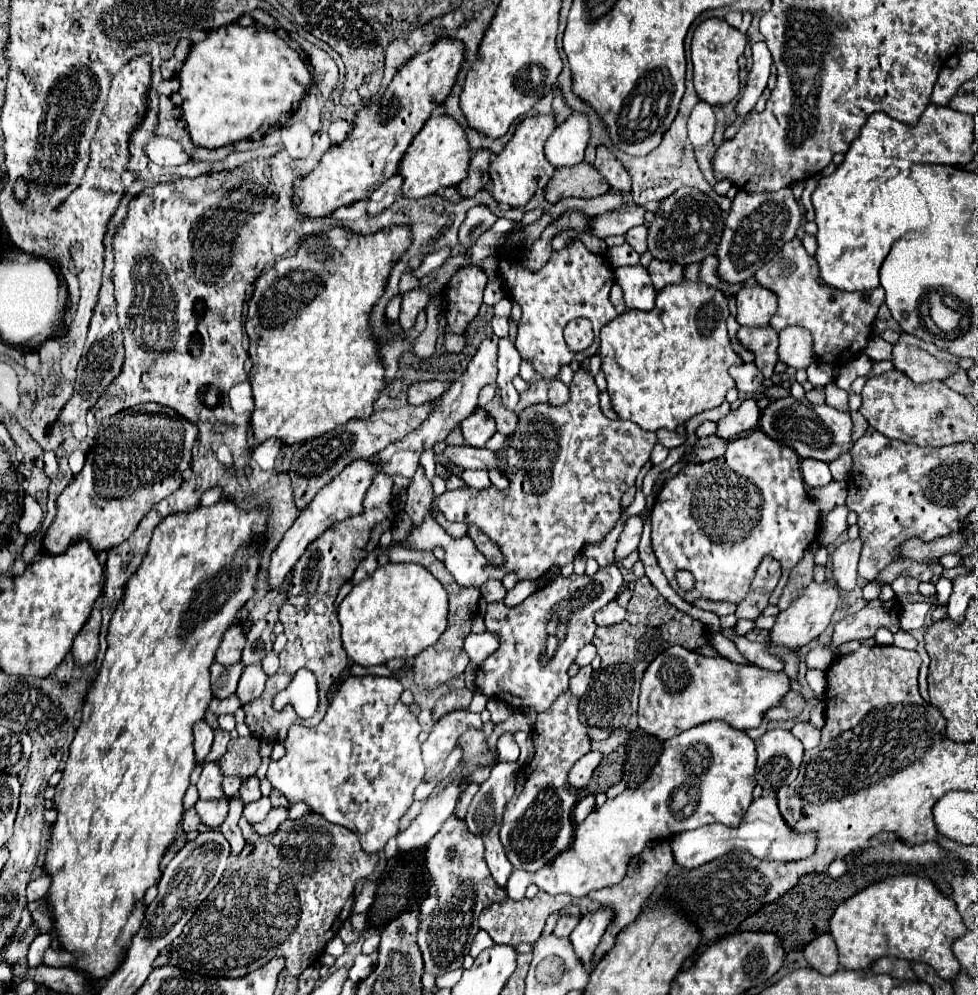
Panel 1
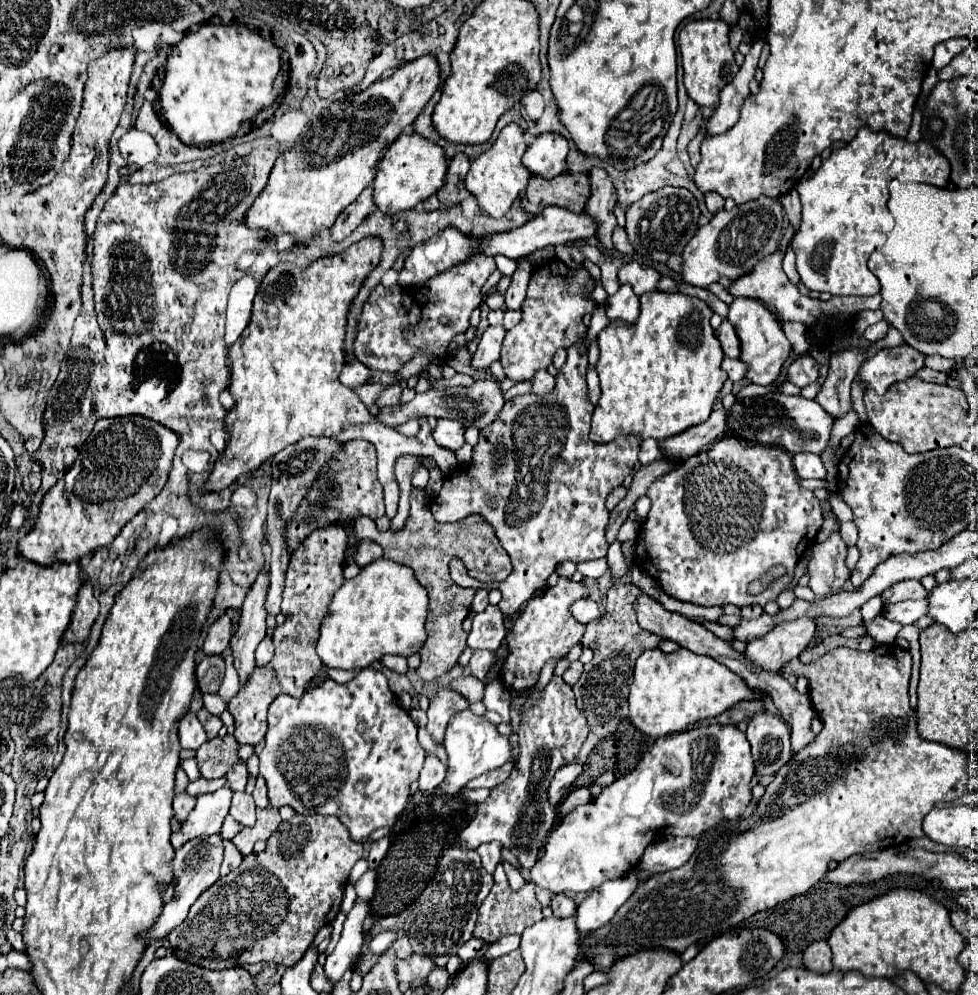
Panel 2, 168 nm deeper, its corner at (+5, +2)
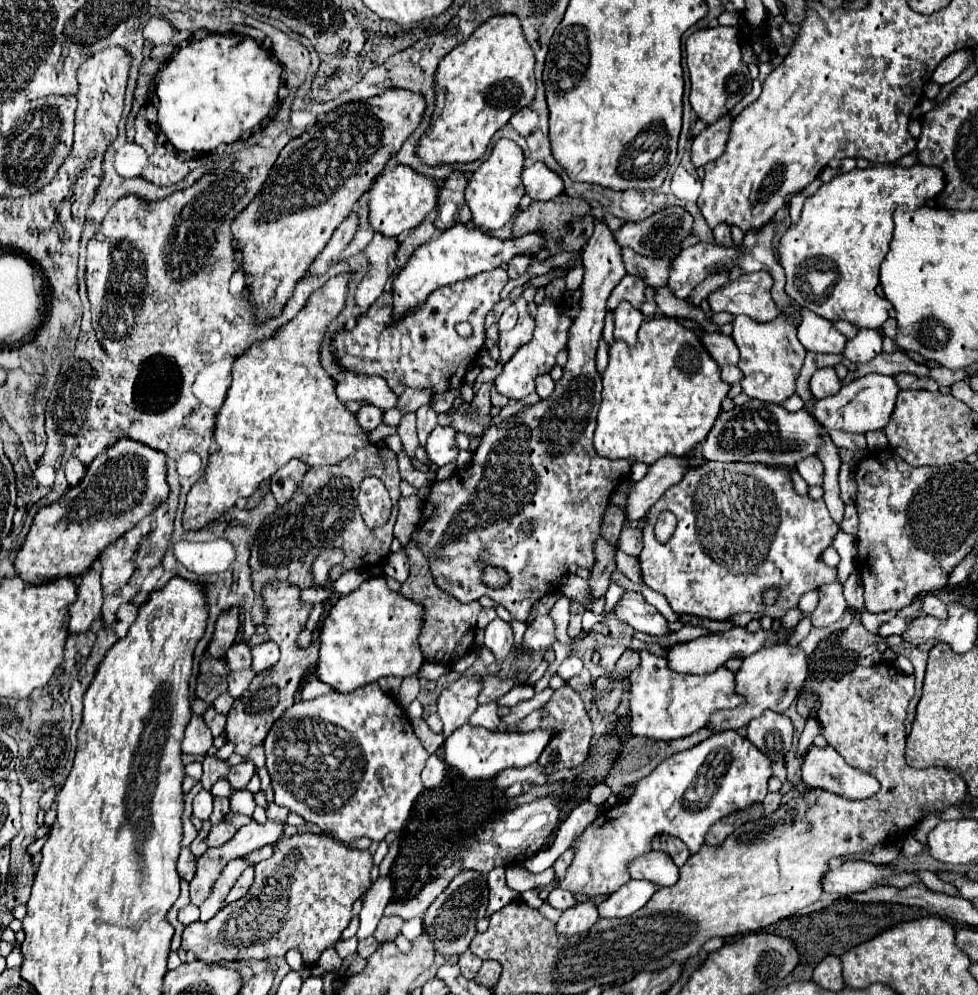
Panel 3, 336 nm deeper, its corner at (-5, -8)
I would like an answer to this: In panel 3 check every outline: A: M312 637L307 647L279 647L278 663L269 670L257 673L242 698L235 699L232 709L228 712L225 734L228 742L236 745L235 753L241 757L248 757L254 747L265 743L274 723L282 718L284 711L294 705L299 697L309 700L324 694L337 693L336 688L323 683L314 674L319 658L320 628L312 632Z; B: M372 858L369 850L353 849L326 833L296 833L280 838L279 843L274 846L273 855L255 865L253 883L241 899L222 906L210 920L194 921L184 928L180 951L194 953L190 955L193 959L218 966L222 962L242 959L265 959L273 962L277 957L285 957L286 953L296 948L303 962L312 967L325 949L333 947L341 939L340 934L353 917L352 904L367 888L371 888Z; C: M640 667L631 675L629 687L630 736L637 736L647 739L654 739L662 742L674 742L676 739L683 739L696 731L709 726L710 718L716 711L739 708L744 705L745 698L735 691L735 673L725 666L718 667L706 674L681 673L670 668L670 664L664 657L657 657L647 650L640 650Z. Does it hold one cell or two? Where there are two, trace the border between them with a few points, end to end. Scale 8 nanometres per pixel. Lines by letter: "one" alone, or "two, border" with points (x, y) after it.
A: two, border (313, 673), (302, 682), (298, 694), (300, 696)
B: one
C: one

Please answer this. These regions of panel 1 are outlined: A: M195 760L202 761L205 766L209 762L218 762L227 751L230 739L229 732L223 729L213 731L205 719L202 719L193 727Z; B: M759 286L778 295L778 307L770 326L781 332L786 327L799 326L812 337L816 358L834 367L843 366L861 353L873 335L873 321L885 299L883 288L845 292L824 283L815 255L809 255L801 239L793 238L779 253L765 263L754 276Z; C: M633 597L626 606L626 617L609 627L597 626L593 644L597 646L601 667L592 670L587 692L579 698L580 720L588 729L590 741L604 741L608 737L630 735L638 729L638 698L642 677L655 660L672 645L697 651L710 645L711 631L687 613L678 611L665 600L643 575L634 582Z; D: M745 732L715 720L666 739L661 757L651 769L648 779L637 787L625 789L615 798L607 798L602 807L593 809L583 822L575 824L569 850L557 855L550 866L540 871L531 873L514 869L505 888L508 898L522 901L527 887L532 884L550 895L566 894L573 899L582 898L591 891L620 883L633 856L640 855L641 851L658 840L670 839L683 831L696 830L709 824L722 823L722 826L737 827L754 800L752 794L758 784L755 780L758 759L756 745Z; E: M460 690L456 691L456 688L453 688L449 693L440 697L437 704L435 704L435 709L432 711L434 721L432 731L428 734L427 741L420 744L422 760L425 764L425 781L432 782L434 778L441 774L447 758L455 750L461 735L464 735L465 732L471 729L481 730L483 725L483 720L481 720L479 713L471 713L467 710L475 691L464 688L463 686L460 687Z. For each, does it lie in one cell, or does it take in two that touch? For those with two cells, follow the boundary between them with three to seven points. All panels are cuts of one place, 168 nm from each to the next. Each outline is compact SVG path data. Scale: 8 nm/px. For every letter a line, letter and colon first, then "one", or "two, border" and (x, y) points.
A: two, border (214, 731), (210, 750), (202, 762)
B: one
C: one
D: one
E: two, border (466, 710), (453, 710), (434, 722)

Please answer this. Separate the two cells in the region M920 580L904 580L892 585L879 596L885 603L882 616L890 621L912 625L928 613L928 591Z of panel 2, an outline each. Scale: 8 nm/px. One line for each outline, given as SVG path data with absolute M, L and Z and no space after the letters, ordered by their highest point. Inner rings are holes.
M904 580L892 585L879 596L885 604L899 603L907 600L920 600L929 596L920 580Z
M928 599L900 601L894 604L885 604L882 616L890 621L904 625L912 625L917 619L928 613Z

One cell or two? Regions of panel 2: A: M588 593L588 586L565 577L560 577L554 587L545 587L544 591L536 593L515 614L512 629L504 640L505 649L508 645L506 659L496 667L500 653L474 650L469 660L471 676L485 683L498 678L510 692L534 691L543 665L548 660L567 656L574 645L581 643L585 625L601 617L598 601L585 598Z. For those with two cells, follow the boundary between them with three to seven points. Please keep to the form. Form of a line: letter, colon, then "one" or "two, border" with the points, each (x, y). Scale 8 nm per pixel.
A: two, border (584, 598), (575, 601), (569, 608), (570, 613), (584, 626)

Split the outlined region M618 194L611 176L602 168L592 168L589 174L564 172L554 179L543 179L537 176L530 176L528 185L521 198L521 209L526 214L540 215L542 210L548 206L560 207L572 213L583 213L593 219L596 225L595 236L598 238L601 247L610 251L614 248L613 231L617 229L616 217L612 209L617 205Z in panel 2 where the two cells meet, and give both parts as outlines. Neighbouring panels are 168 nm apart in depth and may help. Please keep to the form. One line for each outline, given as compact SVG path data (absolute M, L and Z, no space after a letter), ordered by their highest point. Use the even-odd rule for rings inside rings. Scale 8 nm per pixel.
M592 168L589 173L591 195L585 205L585 213L596 225L595 236L601 247L610 251L614 248L613 231L617 229L612 209L617 205L618 194L611 176L602 168Z
M564 172L554 179L530 176L521 198L521 209L526 214L540 215L548 206L560 207L572 213L585 212L591 187L589 174Z

